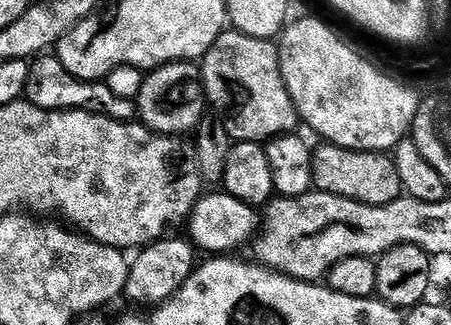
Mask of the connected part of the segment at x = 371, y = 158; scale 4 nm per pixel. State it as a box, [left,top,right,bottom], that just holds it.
[311,142,403,207]

